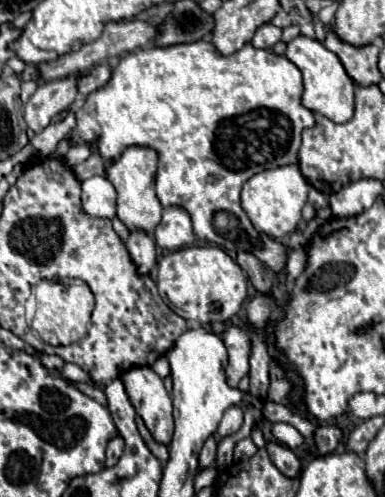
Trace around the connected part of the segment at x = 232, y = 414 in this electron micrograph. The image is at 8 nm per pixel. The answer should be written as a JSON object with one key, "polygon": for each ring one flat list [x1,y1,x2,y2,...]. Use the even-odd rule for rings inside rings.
{"polygon":[[229,407,219,423,219,429,217,433,221,437,227,437,227,435,233,435,239,431,239,427,243,425,243,411,239,407]]}

